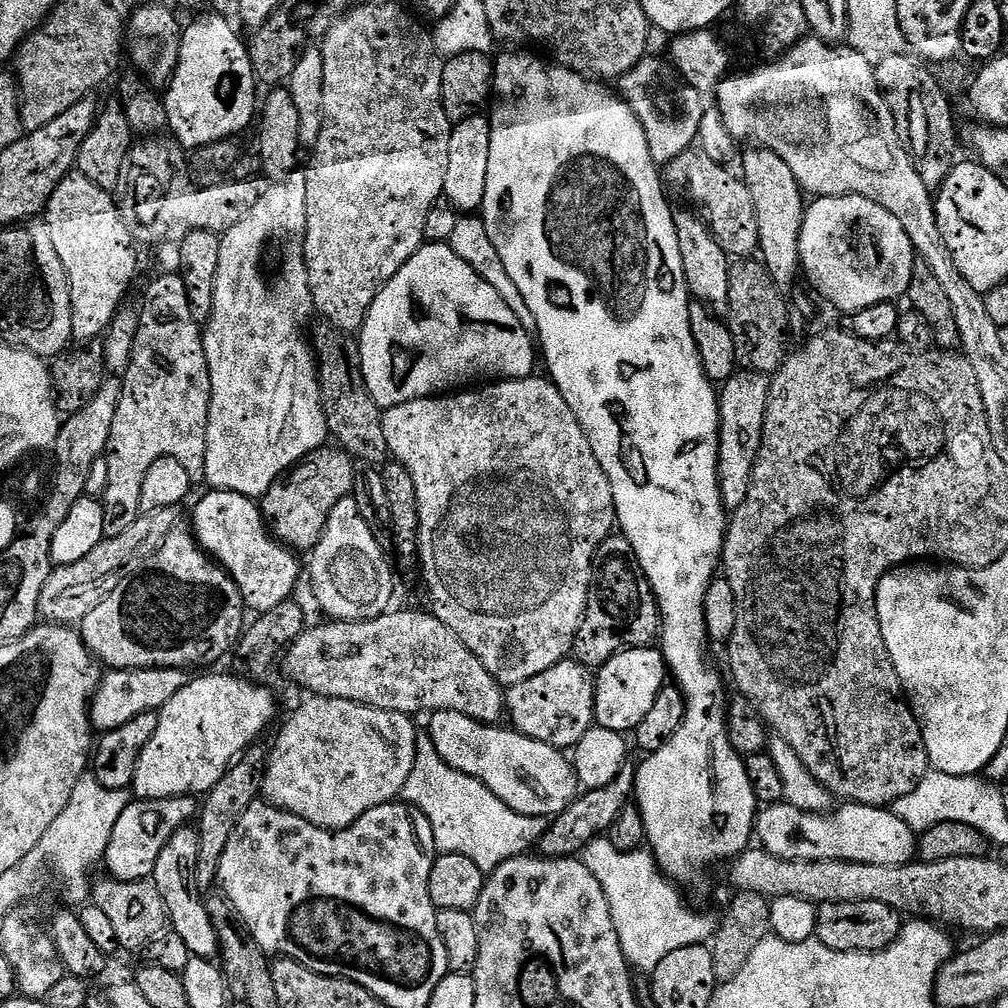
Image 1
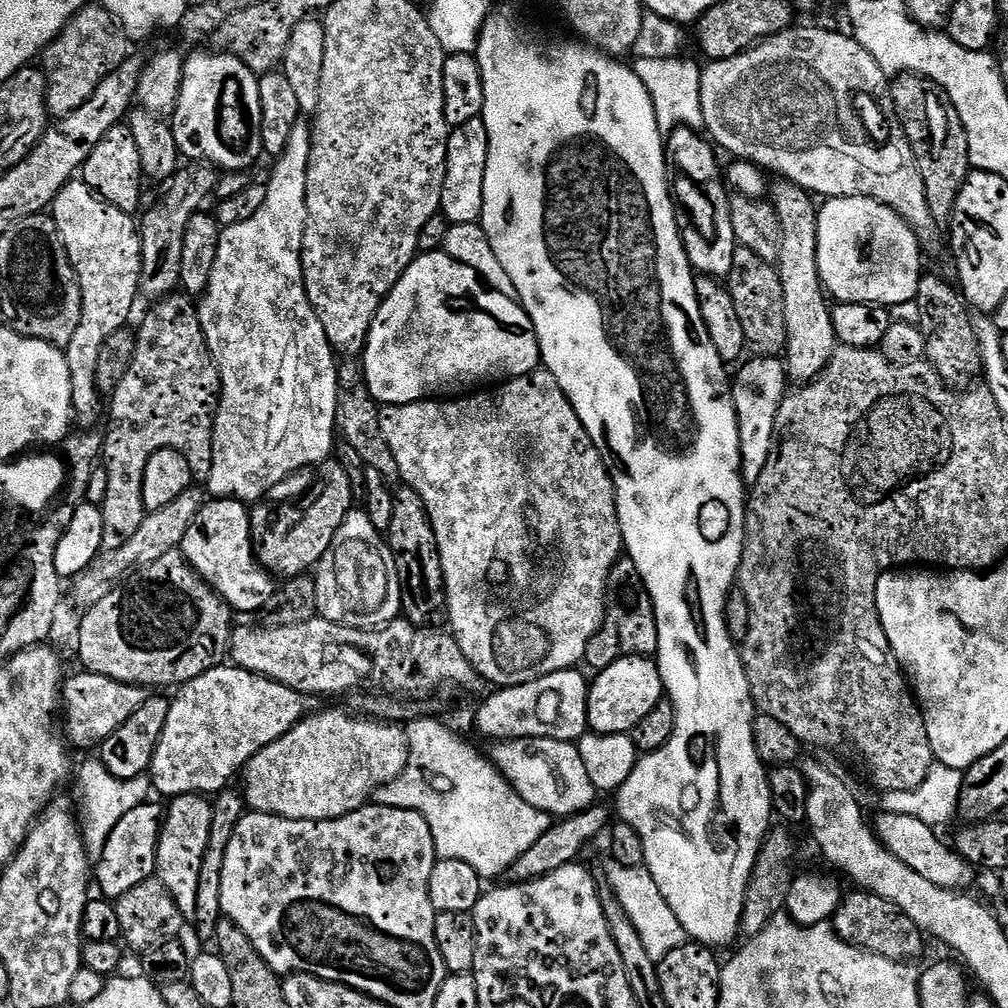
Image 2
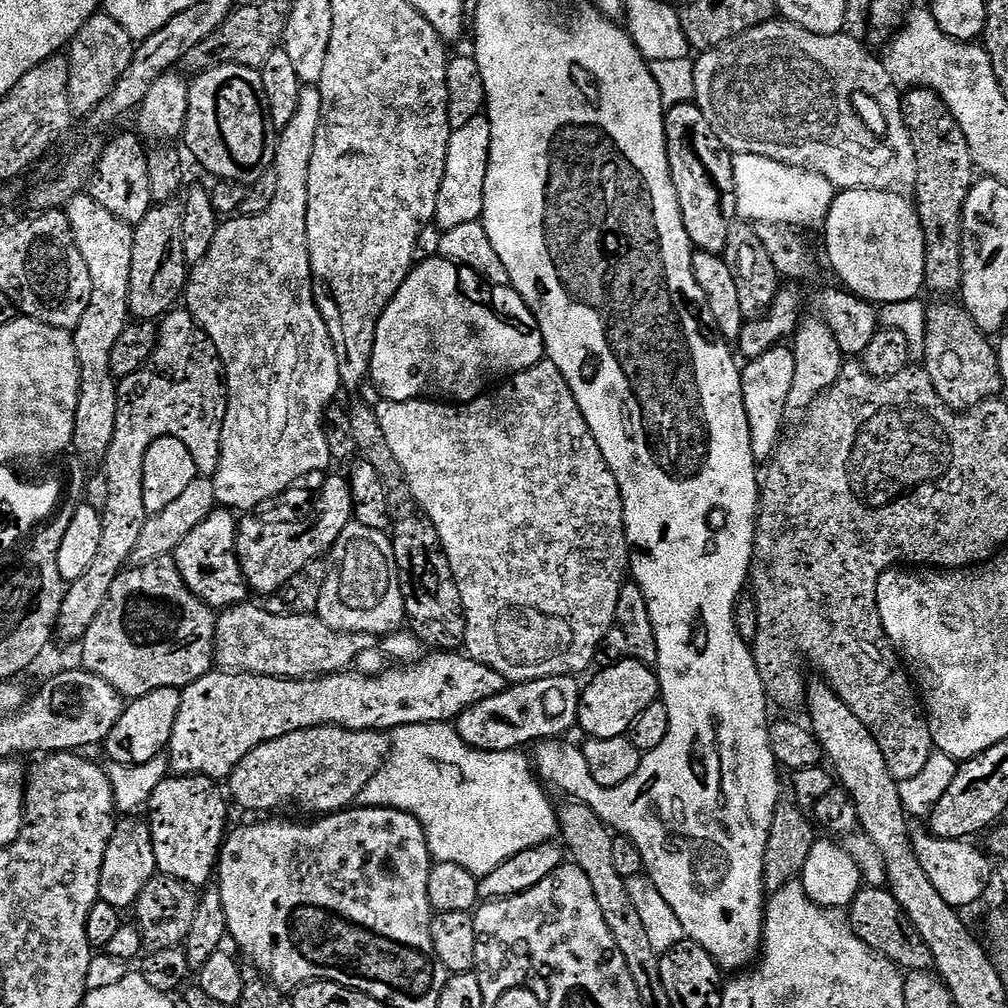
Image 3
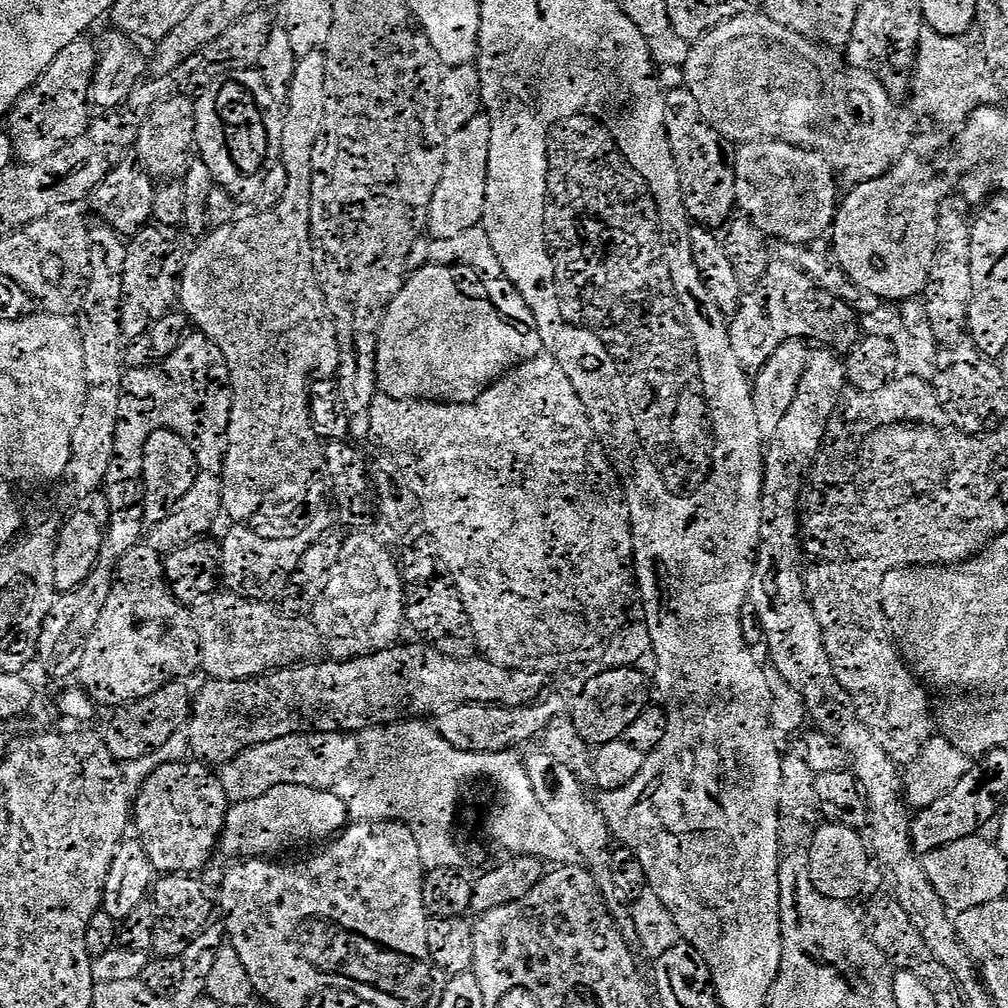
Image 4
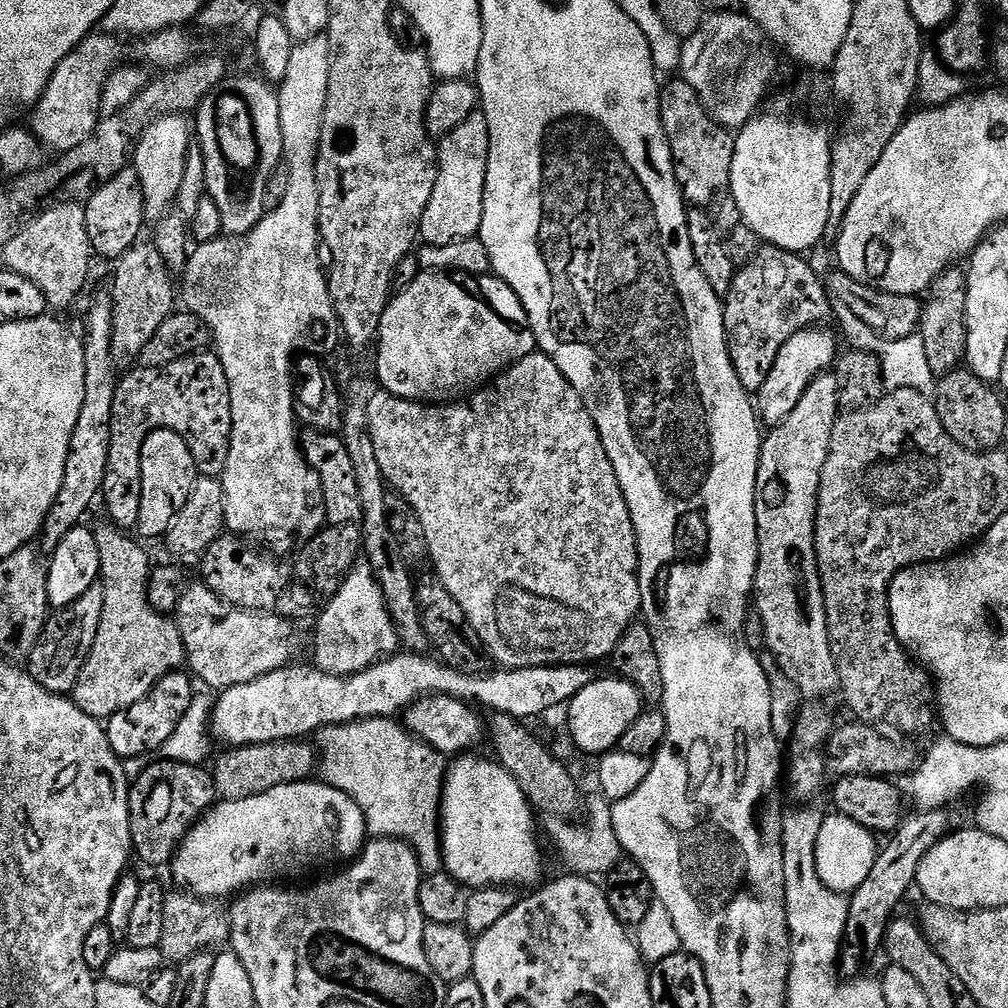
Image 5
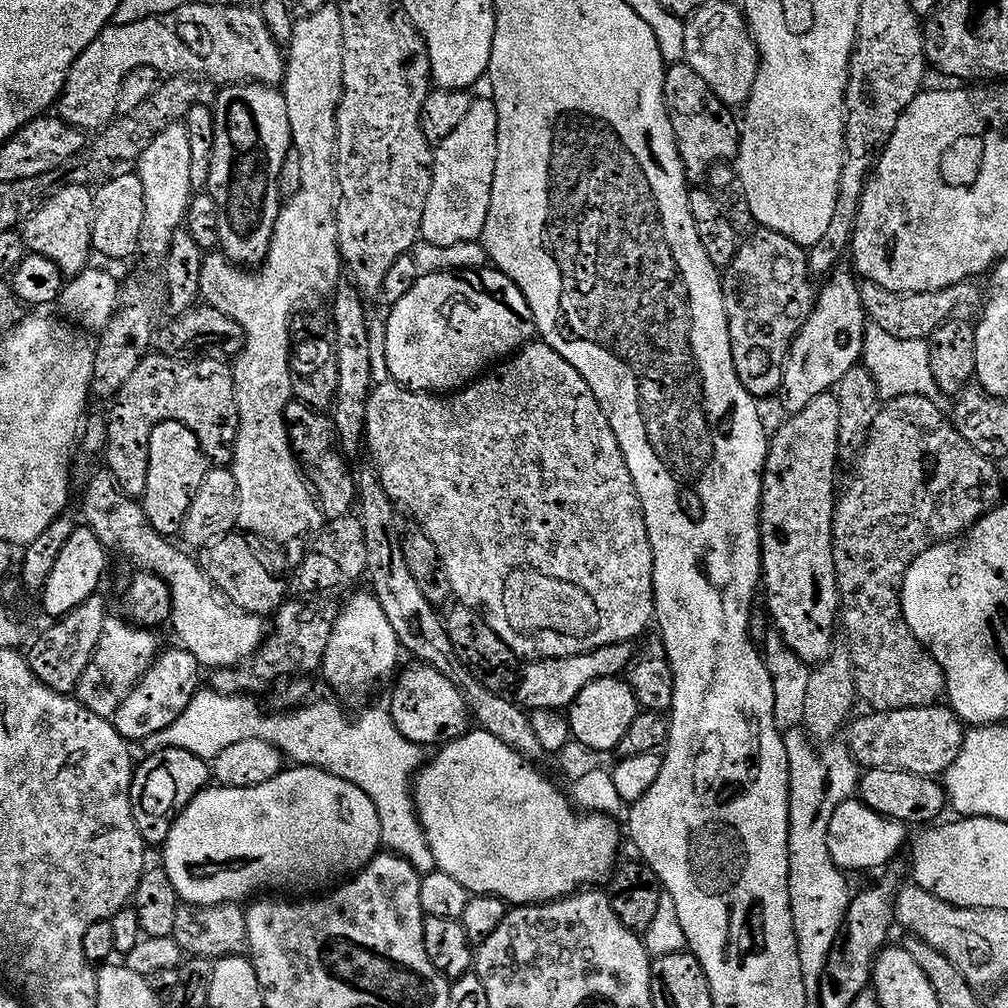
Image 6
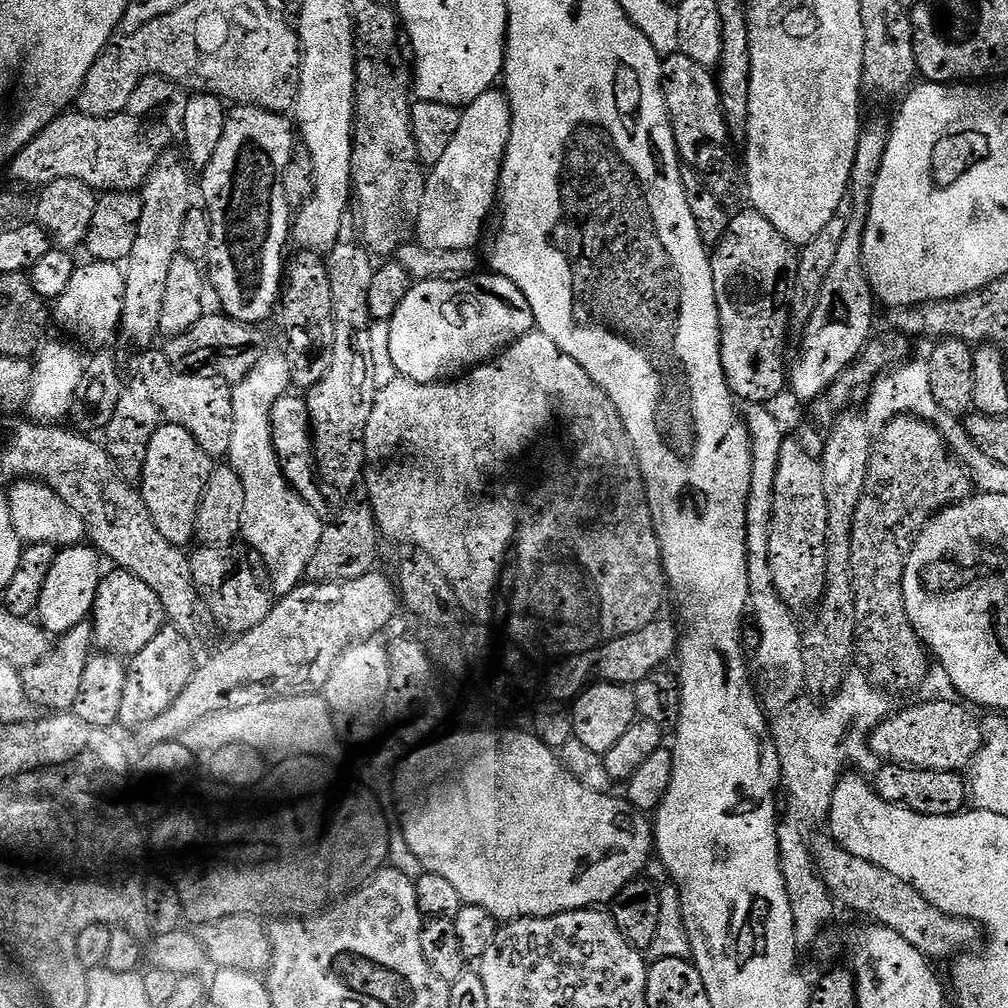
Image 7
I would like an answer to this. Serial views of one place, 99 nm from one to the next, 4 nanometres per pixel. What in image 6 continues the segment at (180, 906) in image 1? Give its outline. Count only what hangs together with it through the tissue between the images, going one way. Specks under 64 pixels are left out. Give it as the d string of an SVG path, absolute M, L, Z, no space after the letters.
M167 746L135 765L132 774L132 810L138 832L148 846L163 845L184 807L210 784L209 761L186 750Z

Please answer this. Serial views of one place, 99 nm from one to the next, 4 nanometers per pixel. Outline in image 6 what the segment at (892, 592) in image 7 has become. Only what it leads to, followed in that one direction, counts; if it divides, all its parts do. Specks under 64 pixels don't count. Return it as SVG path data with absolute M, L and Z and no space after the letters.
M911 395L898 397L896 400L887 401L881 407L878 418L874 418L874 426L870 430L868 440L855 457L856 469L852 472L852 481L843 485L836 502L836 513L832 523L832 553L836 563L836 585L840 587L840 602L842 605L842 632L848 635L847 647L852 653L852 666L856 670L856 690L861 701L869 705L869 709L878 712L893 712L894 710L906 710L907 708L921 708L931 704L941 703L945 695L944 671L942 666L924 647L914 638L910 626L904 620L904 611L900 605L900 589L904 587L904 575L908 568L918 559L923 552L930 550L936 544L942 544L945 540L952 540L953 537L961 535L972 528L984 516L984 513L991 512L993 508L1001 503L1000 495L1004 492L1004 484L1000 481L1000 472L996 469L995 459L978 454L966 438L956 429L955 423L947 415L940 413L938 405L927 395Z

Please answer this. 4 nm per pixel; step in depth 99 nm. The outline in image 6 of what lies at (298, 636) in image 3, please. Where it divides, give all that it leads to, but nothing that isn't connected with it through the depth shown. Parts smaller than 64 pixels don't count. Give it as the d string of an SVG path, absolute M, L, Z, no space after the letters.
M107 470L96 472L92 476L92 481L88 484L88 489L84 492L84 520L83 523L92 529L92 532L104 544L105 549L113 550L117 548L124 556L129 556L137 565L141 572L153 572L158 578L166 582L166 586L172 595L172 619L170 628L176 631L179 647L186 649L200 663L201 669L219 670L222 668L239 668L245 662L252 659L264 645L266 639L266 628L264 632L263 615L243 610L235 612L227 604L225 593L216 587L216 583L211 580L200 569L199 563L187 556L189 553L183 547L175 548L171 539L165 538L150 526L148 515L144 513L143 503L137 502L128 493L120 489L119 483L113 473Z

